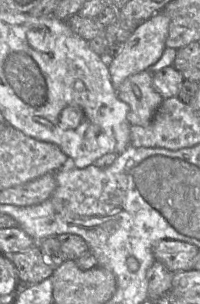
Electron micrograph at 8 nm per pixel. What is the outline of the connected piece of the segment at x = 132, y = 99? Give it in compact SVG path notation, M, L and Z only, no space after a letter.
M150 71L128 76L117 87L117 94L128 104L127 119L134 126L149 124L164 100L153 87Z

